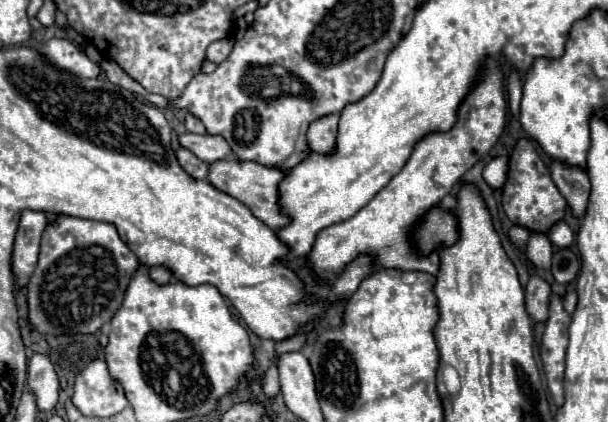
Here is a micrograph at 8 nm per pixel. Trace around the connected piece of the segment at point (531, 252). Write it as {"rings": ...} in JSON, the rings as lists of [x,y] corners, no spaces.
{"rings":[[[531,234],[527,242],[527,258],[541,270],[551,268],[553,246],[545,234]]]}

